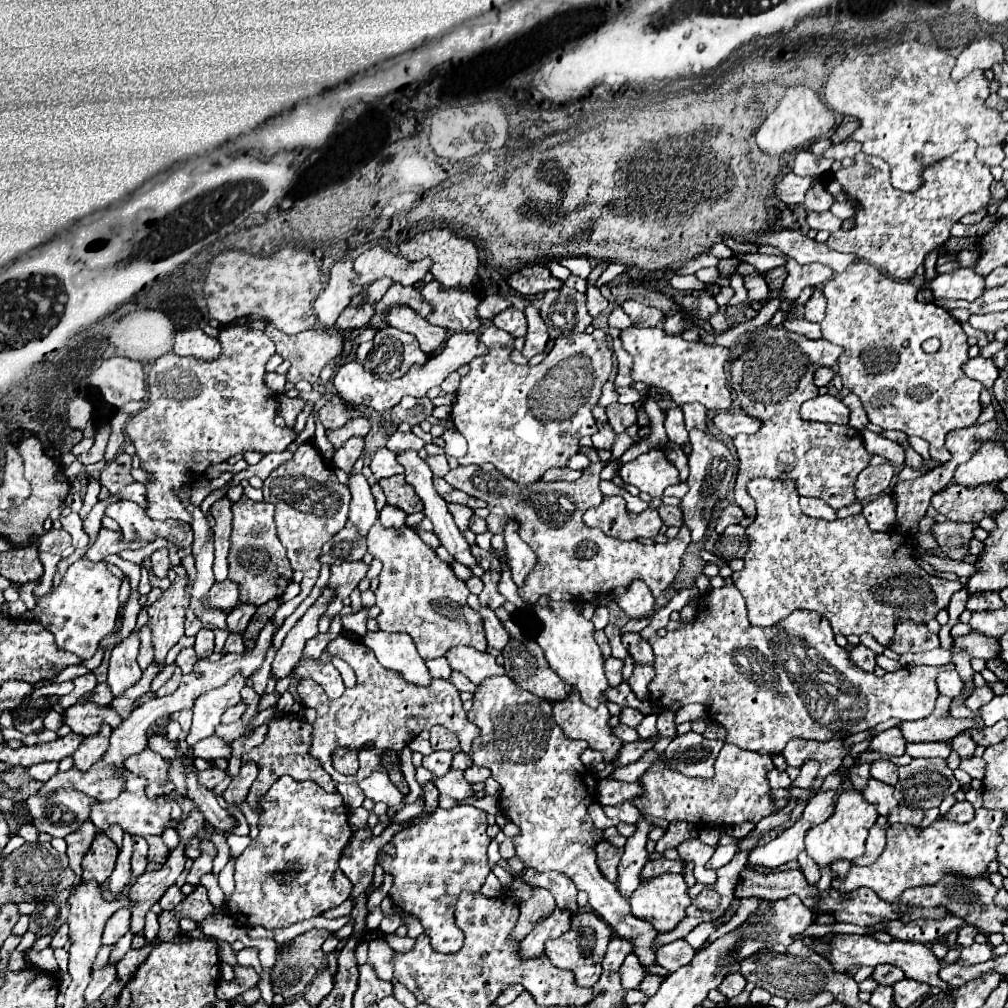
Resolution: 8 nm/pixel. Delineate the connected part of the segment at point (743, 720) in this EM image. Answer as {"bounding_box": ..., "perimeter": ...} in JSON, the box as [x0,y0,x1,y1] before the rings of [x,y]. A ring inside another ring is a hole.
{"bounding_box":[648,585,954,755],"perimeter":[[[724,585],[720,589],[710,589],[710,593],[702,595],[700,601],[698,601],[698,613],[696,613],[696,621],[690,623],[690,625],[682,625],[674,631],[668,631],[664,637],[658,637],[658,635],[652,635],[648,639],[648,643],[652,645],[654,649],[654,669],[656,669],[656,677],[648,683],[648,691],[650,691],[650,699],[660,703],[662,709],[668,709],[672,707],[672,703],[678,703],[678,705],[688,705],[688,703],[702,703],[708,707],[708,713],[712,715],[712,719],[722,725],[726,729],[726,741],[728,743],[734,743],[742,749],[748,749],[748,751],[756,751],[760,755],[778,755],[782,753],[782,749],[786,747],[786,743],[790,739],[816,739],[816,741],[828,741],[828,739],[842,739],[842,737],[848,737],[852,733],[860,733],[860,731],[868,731],[872,727],[876,727],[878,723],[882,721],[888,721],[888,719],[900,719],[900,721],[912,721],[912,719],[924,719],[932,713],[934,709],[934,703],[936,703],[936,697],[938,697],[938,689],[936,689],[936,675],[944,669],[954,669],[952,663],[944,665],[944,667],[902,667],[894,673],[886,673],[884,677],[876,677],[874,673],[866,673],[862,671],[860,667],[852,665],[850,657],[848,657],[848,651],[838,647],[836,641],[834,641],[834,633],[832,633],[832,627],[830,627],[830,621],[824,619],[822,615],[814,613],[814,611],[794,611],[792,615],[788,615],[786,619],[782,619],[782,623],[776,623],[774,627],[754,627],[748,623],[748,617],[746,617],[746,605],[744,605],[744,599],[742,595],[736,591],[734,585]]]}

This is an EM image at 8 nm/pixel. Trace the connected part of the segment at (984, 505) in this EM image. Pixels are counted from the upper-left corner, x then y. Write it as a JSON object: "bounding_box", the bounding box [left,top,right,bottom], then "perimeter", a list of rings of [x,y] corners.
{"bounding_box":[930,483,1006,523],"perimeter":[[[952,483],[934,495],[930,505],[950,521],[978,523],[984,517],[994,517],[1006,505],[1006,497],[994,485],[962,487]]]}

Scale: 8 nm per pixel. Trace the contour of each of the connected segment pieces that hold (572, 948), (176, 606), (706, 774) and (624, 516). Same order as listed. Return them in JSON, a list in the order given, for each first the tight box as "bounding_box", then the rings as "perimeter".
[{"bounding_box":[544,915,612,987],"perimeter":[[[580,915],[578,919],[572,919],[572,927],[570,931],[566,931],[564,935],[560,935],[558,939],[550,939],[544,945],[546,955],[550,957],[552,965],[556,965],[558,969],[568,969],[574,973],[576,983],[582,987],[590,987],[598,981],[600,977],[600,967],[592,967],[590,965],[590,943],[610,943],[612,939],[612,931],[606,923],[602,923],[602,919],[598,919],[596,915]]]},{"bounding_box":[148,577,190,661],"perimeter":[[[176,577],[162,593],[162,597],[148,607],[150,625],[152,625],[152,645],[156,661],[164,661],[166,653],[178,643],[178,639],[184,635],[184,619],[186,611],[190,607],[190,599],[186,597],[186,585],[190,577]]]},{"bounding_box":[666,733,724,779],"perimeter":[[[688,733],[686,737],[678,737],[670,743],[666,755],[666,763],[688,777],[710,779],[714,775],[714,759],[718,757],[724,741],[704,739],[698,733]]]},{"bounding_box":[584,497,662,539],"perimeter":[[[604,497],[598,507],[592,507],[584,513],[584,523],[590,527],[602,529],[606,535],[618,539],[638,539],[650,537],[654,539],[660,531],[662,519],[656,509],[646,509],[638,515],[626,511],[624,497]]]}]

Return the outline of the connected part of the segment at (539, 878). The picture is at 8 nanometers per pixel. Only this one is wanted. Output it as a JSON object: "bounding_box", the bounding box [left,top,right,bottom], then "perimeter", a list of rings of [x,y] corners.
{"bounding_box":[516,869,578,915],"perimeter":[[[526,869],[520,871],[520,873],[516,873],[516,875],[526,885],[548,889],[554,895],[558,907],[570,909],[572,915],[578,911],[578,905],[576,905],[576,893],[578,893],[578,889],[574,887],[574,883],[570,883],[570,879],[566,879],[566,875],[556,873],[556,871],[538,873],[538,871],[526,871]]]}

